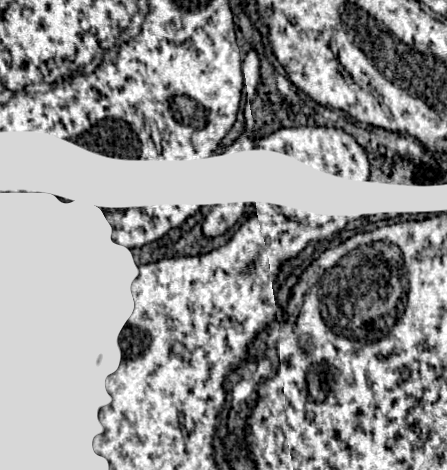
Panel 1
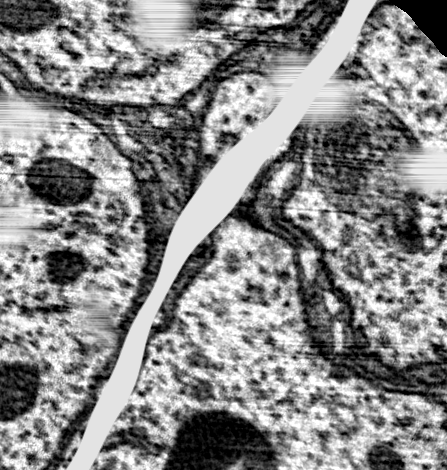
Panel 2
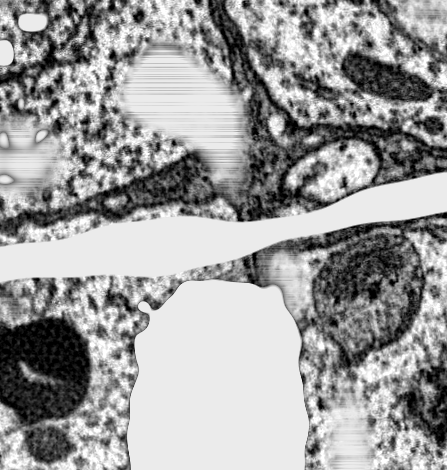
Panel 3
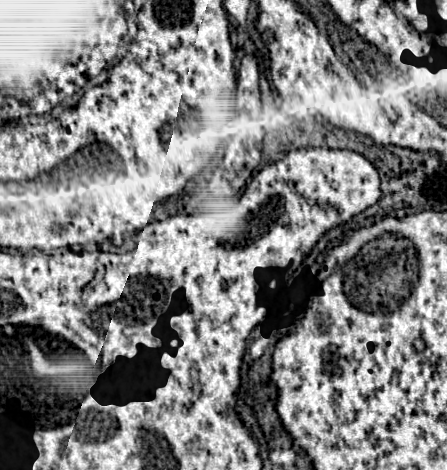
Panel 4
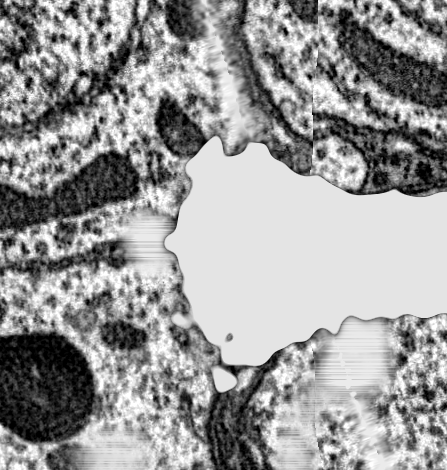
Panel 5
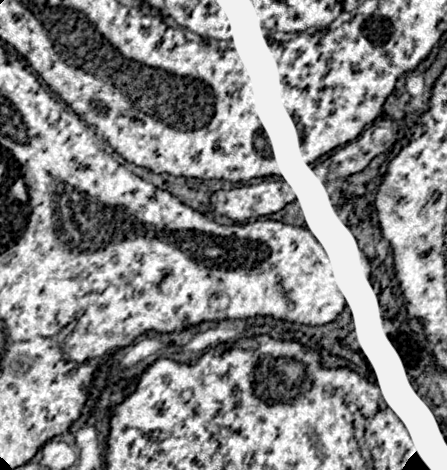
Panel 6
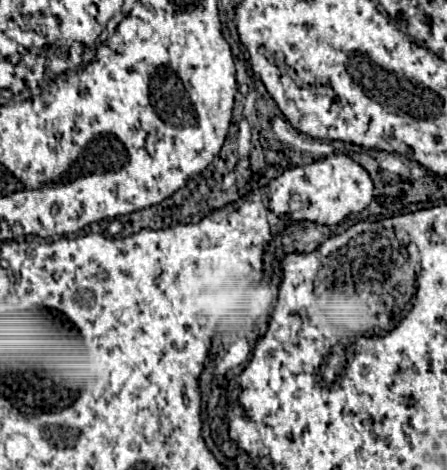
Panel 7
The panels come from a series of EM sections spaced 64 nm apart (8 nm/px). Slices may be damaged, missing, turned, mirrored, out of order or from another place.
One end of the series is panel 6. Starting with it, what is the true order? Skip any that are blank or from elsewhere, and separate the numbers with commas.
6, 4, 1, 5, 7, 2, 3

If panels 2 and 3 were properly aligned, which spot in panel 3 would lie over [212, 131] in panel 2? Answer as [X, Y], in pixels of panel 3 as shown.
[300, 169]

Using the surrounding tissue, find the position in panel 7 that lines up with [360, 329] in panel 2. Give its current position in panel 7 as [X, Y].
[231, 387]

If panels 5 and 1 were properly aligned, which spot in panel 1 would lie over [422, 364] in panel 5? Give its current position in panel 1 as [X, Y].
[421, 401]

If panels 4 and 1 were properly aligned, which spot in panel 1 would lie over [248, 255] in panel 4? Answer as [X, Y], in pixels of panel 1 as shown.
[236, 298]

